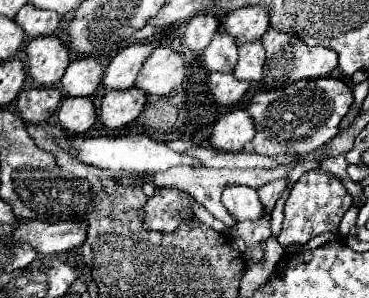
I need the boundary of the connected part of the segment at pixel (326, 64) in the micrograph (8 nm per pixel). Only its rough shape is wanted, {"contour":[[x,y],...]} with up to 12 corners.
{"contour":[[267,29],[265,81],[319,79],[337,53]]}

